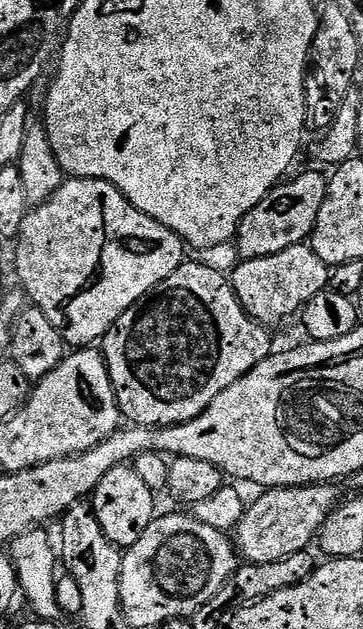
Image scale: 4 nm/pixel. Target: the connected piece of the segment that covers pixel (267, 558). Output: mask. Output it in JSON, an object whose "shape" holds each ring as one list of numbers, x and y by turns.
{"shape":[[334,487,268,488,259,494,263,496,253,502,251,500,233,532,233,540,242,559,248,564,268,564,308,551,319,535,319,528,326,522,328,513,336,507,337,499,331,488]]}

